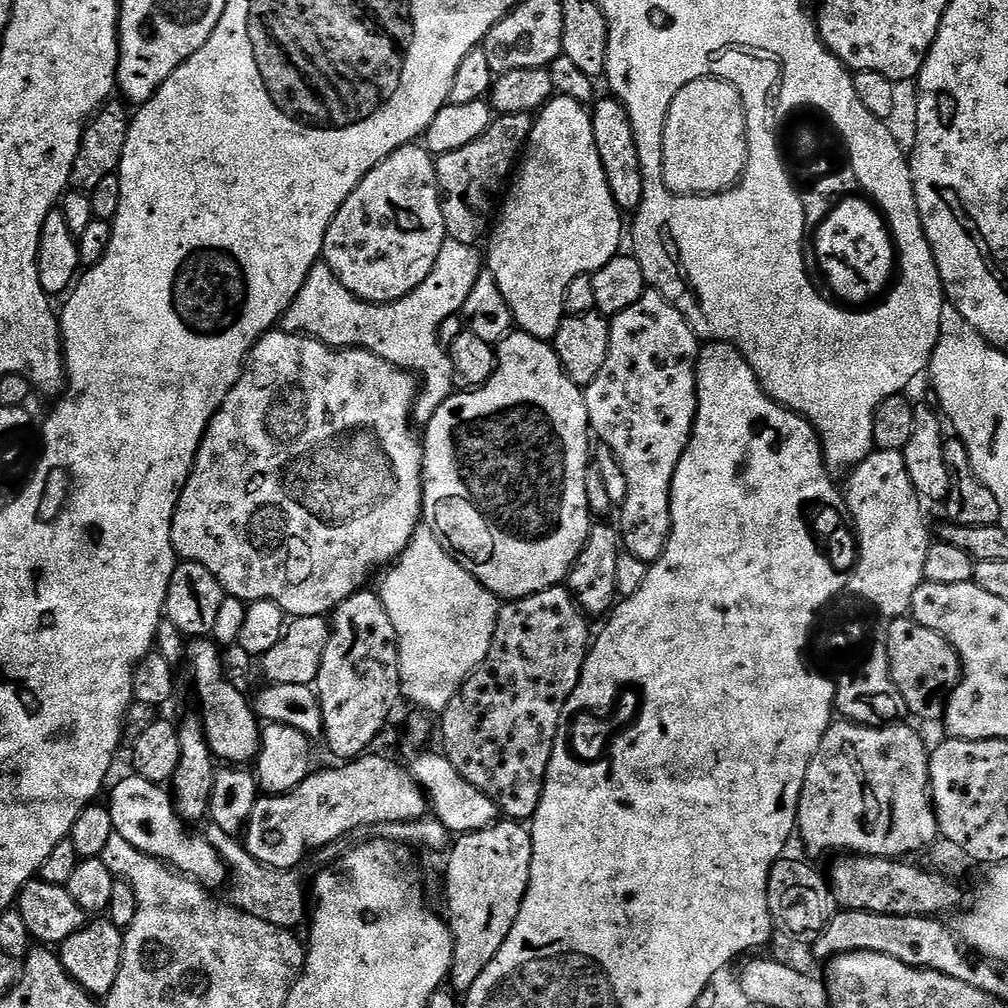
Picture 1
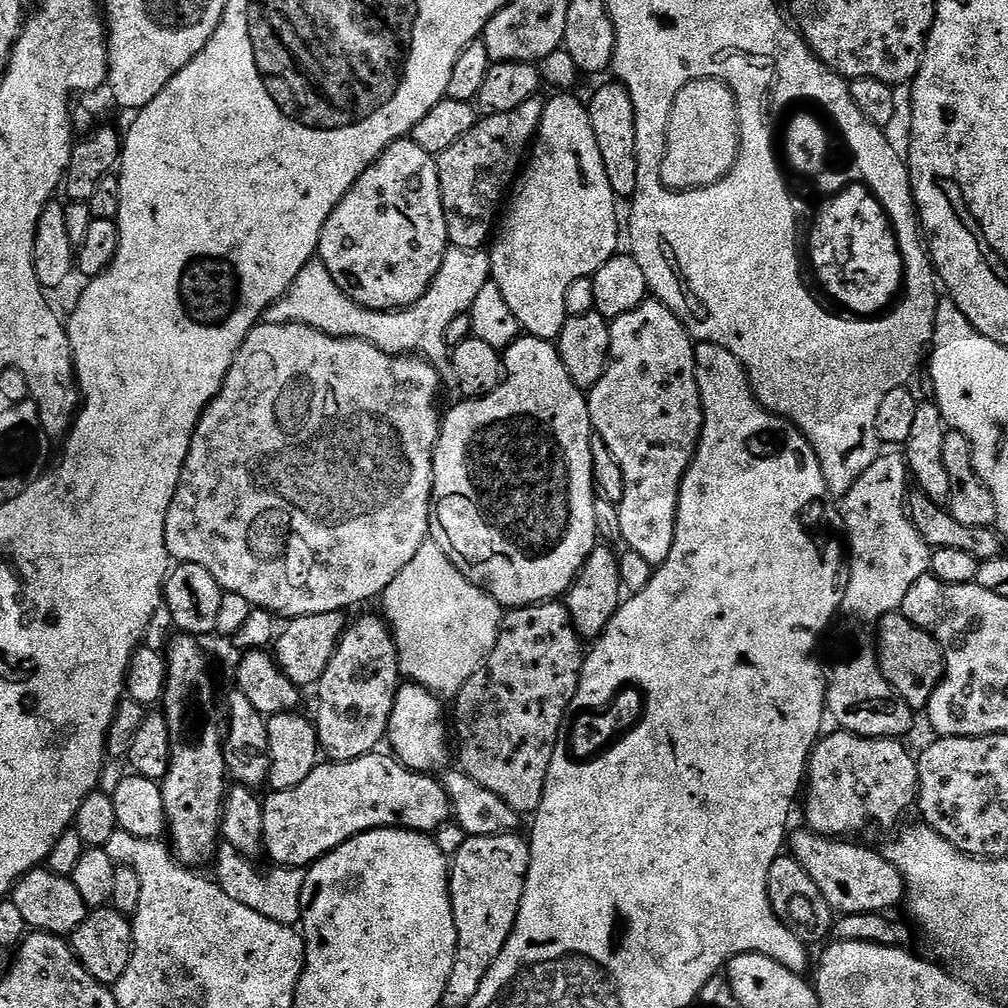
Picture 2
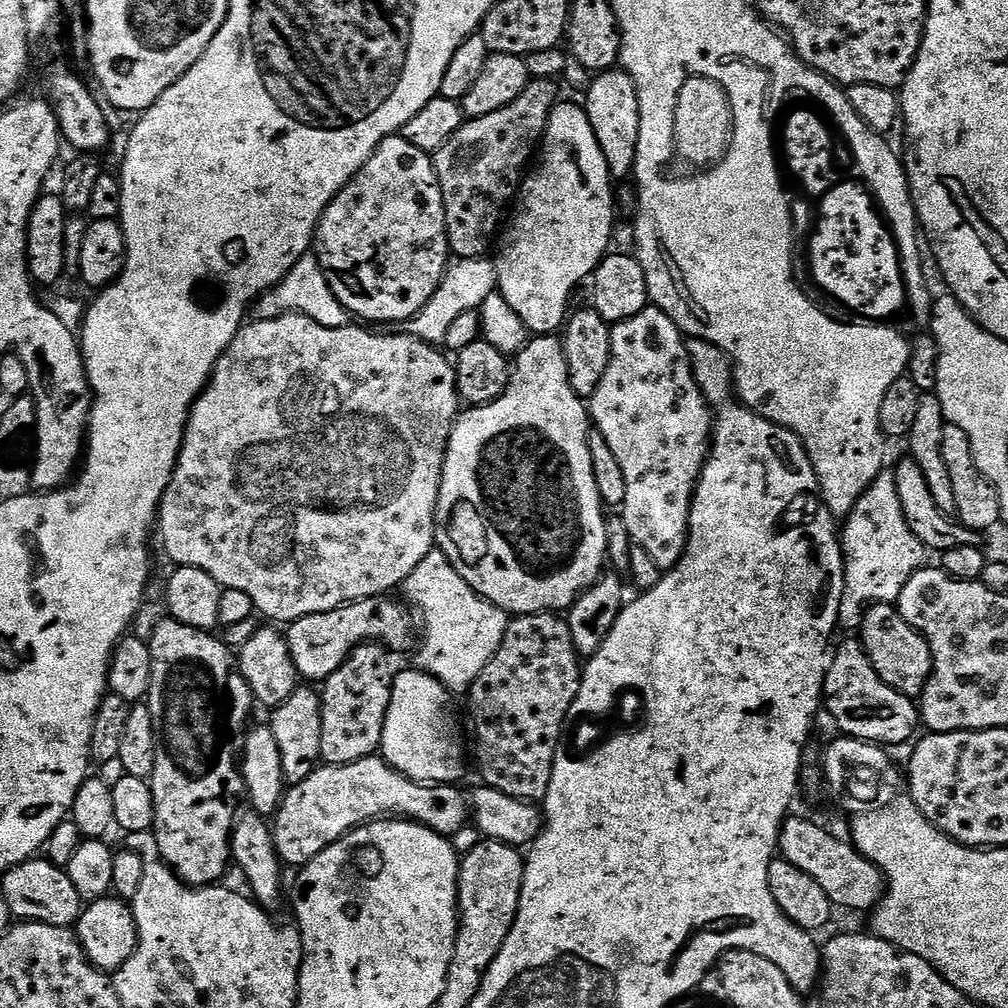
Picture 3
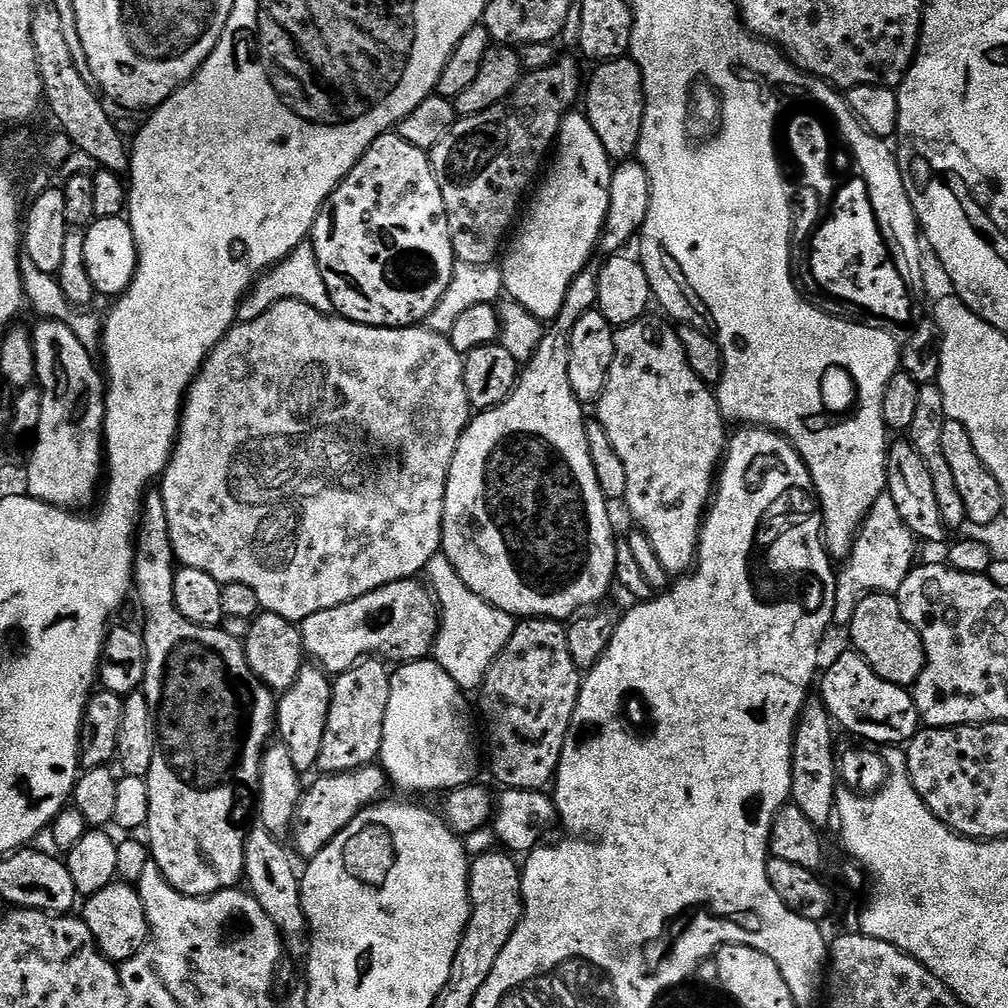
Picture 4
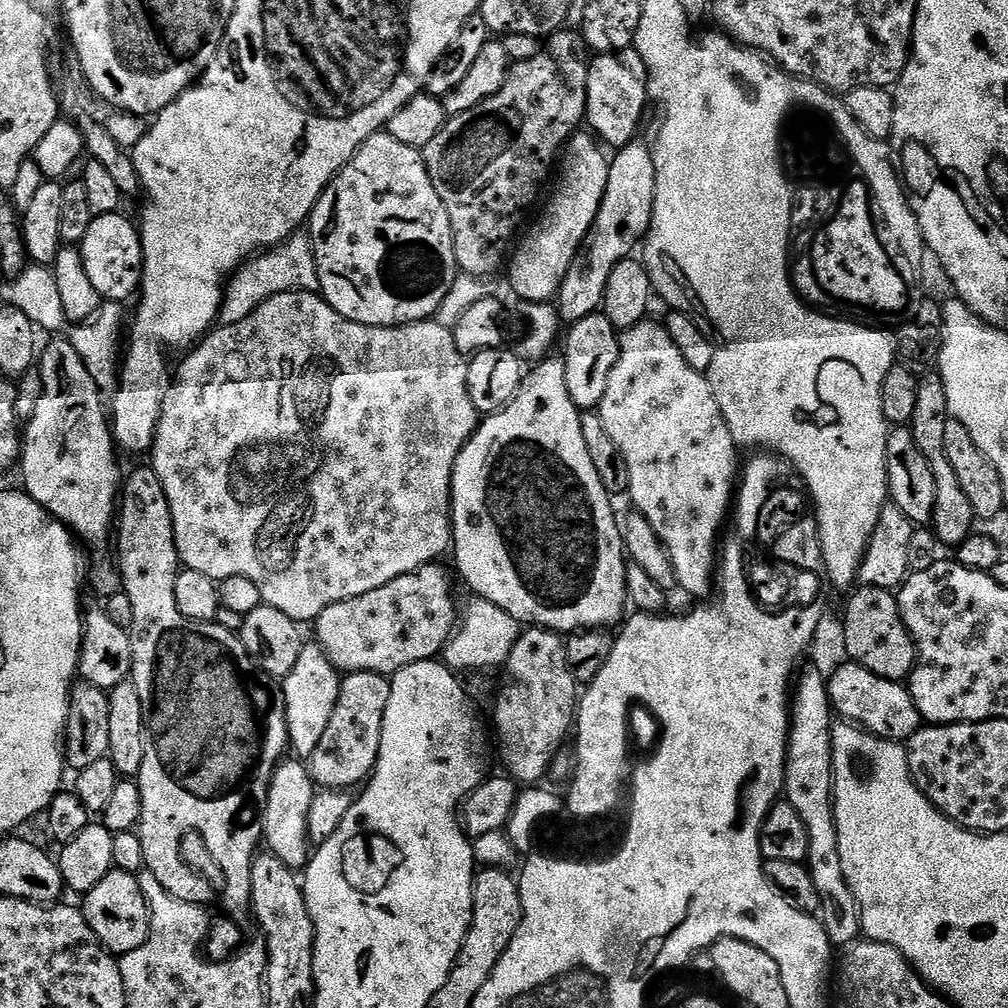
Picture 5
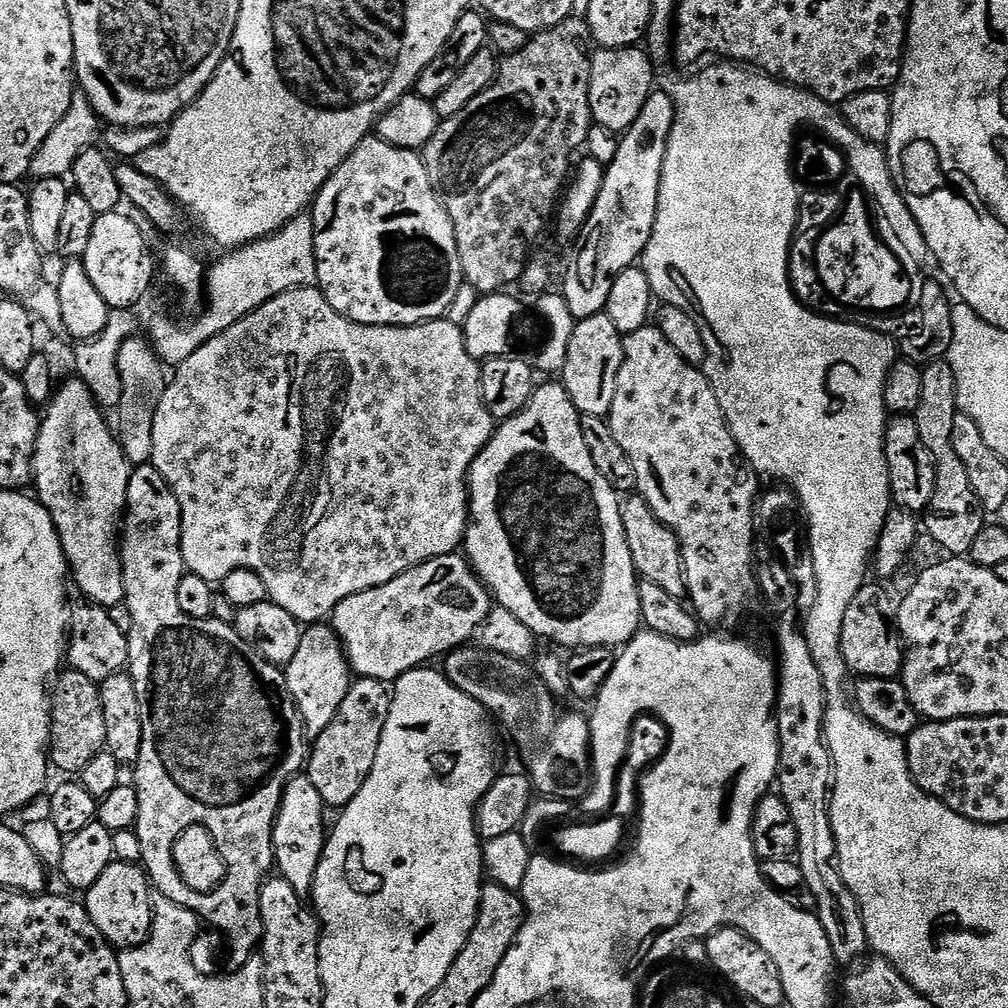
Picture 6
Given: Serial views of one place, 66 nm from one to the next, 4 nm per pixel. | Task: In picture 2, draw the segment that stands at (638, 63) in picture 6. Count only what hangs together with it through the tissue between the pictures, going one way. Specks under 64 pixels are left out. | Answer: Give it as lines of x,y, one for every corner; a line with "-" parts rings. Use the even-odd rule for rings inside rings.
619,82
604,84
592,100
587,101
590,114
590,126
594,126
594,138
598,138
598,151
602,154
602,166
606,166
606,178
610,178
610,186
617,198
630,198
638,186
638,154
636,153
636,131
634,130
634,102
630,102
628,89

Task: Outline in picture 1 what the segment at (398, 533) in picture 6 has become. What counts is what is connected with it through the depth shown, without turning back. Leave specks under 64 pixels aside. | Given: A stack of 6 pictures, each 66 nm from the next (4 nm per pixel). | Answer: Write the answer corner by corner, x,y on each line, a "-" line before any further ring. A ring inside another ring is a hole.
273,330
266,333
253,346
252,351
248,353
248,358
244,362
244,371
241,372
238,382
230,390
230,394
226,394
222,406
214,414
214,418
202,438
198,454
194,458
194,466
192,467
190,478
178,498
178,506
174,510
174,518
172,519
172,545
174,546
177,557
181,561
189,560
190,562
198,562
202,566
206,566
206,570
210,570
210,574
214,574
214,578
218,578
218,582
224,588
225,593
239,600
245,602
269,600
278,606
282,606
284,613
292,618
298,616
327,617
329,614
335,612
338,605
346,602
346,598
350,598
354,593
361,591
367,585
364,583
371,578
372,571
375,568
381,567
380,569
383,569
398,559
406,550
406,546
410,542
410,538
416,533
416,529
421,527
422,517
424,515
424,446
418,432
412,429
417,395
418,380
413,373
404,372
401,368
394,367
390,362
378,358
373,352
368,352
364,348
331,348
330,345
323,344
320,340
313,340
311,336
302,336
283,330

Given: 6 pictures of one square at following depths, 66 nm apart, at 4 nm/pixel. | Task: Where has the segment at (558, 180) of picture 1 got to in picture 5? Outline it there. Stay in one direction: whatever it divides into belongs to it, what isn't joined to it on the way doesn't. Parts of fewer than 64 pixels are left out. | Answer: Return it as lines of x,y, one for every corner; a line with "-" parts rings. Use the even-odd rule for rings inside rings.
584,130
577,132
568,141
558,168
556,193
549,198
548,205
547,200
543,205
544,213
541,214
536,229
529,234
528,240
521,239
510,256
508,276
512,279
513,290
524,302
546,304
557,299
562,282
574,258
584,247
584,239
592,230
592,223
606,194
610,160
607,155
604,157
603,151
605,149
598,143
597,137

